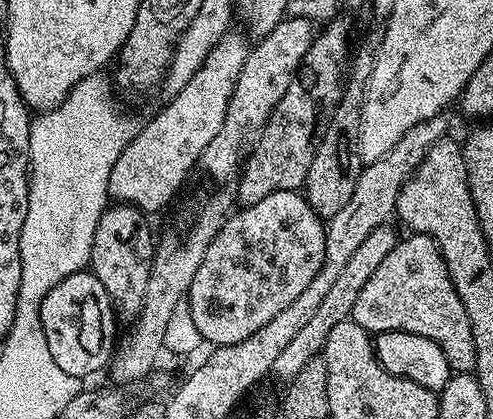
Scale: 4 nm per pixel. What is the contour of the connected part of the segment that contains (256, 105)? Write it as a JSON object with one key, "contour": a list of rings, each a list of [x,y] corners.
{"contour":[[[286,17],[279,25],[275,25],[275,29],[271,29],[271,33],[250,46],[247,61],[243,61],[243,69],[237,84],[233,86],[223,125],[201,154],[200,168],[204,168],[211,178],[223,181],[229,177],[231,179],[238,172],[248,143],[260,134],[275,105],[279,105],[279,97],[287,93],[287,85],[291,85],[295,73],[301,68],[314,34],[314,24],[308,19]]]}

